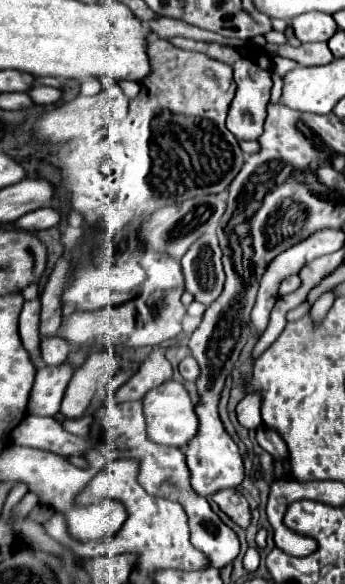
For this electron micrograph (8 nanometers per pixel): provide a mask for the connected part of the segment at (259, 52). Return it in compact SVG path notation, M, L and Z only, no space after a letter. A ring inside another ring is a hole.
M171 38L169 40L173 46L179 46L181 50L191 50L191 52L201 52L207 54L209 58L215 58L219 62L227 62L233 68L233 78L237 82L237 94L231 102L229 116L227 116L227 130L237 138L237 140L257 140L263 132L265 116L267 116L267 102L269 94L273 88L273 60L269 52L261 46L245 44L239 48L233 46L221 46L221 44L207 44L207 42L197 42L189 38Z

